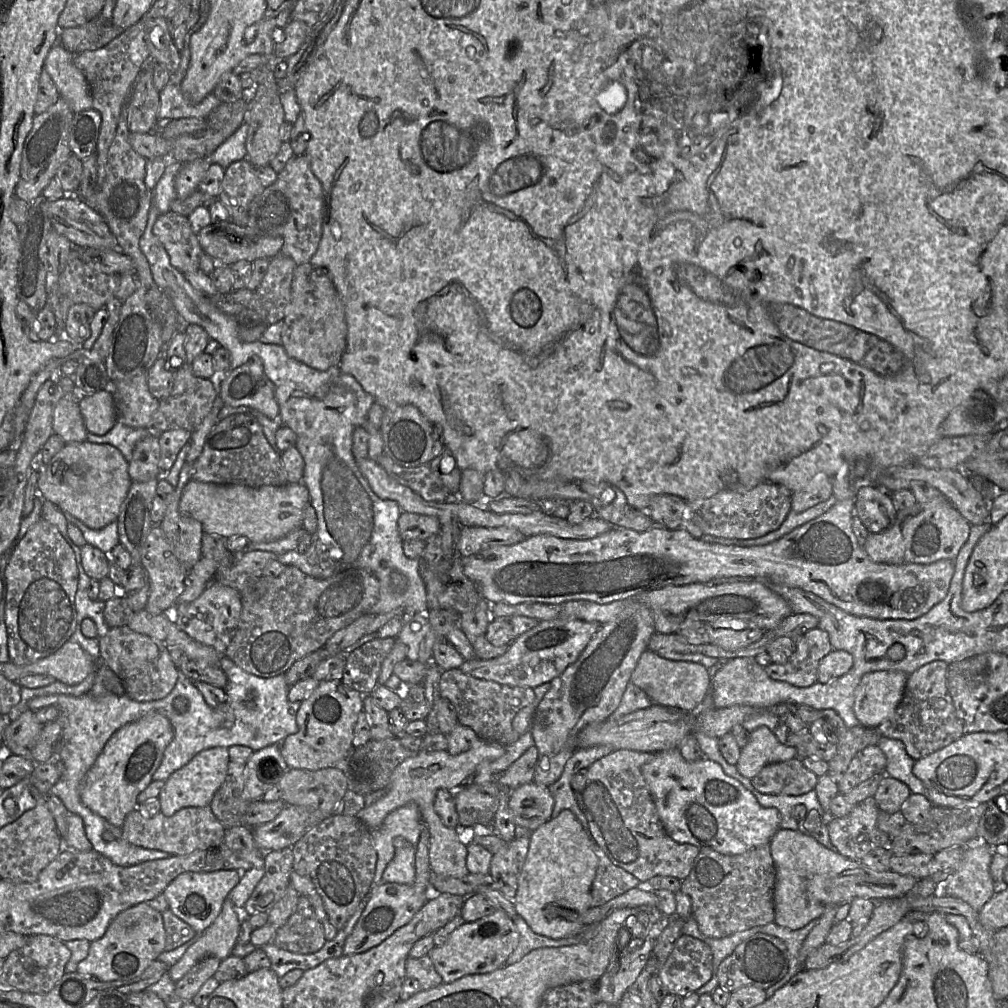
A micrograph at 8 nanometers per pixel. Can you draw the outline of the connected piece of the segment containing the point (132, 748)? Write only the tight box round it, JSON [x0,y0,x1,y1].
[80,713,173,828]

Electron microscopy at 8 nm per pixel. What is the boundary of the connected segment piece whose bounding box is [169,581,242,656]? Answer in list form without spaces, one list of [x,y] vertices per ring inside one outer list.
[[[213,581],[194,601],[178,604],[175,616],[170,616],[169,619],[189,637],[214,648],[224,656],[235,633],[241,611],[242,600],[239,592],[232,587]]]

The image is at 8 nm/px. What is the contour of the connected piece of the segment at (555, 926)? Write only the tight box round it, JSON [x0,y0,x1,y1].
[514,810,598,939]

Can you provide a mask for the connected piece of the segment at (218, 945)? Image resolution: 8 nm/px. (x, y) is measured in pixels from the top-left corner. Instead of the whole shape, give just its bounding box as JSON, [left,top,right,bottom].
[169,899,243,982]

